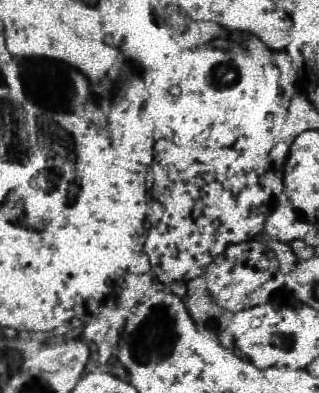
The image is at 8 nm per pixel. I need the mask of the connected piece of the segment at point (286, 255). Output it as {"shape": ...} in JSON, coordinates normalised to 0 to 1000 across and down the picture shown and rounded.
{"shape":[[[843,608],[843,613],[837,613],[837,628],[843,628],[850,639],[862,639],[875,669],[881,669],[881,690],[887,690],[887,695],[900,695],[900,690],[918,684],[918,674],[925,674],[925,649],[918,649],[906,618],[850,613],[850,608]]]}

